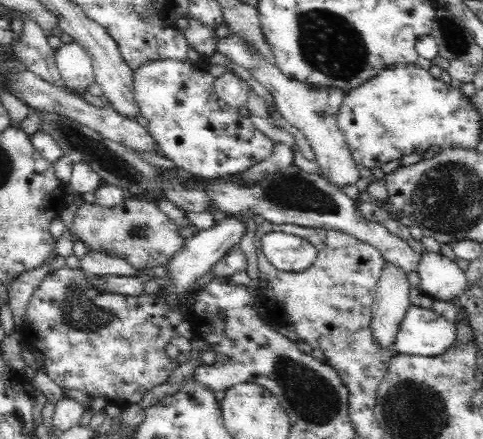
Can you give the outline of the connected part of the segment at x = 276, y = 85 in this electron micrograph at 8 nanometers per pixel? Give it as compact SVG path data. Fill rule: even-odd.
M230 34L227 37L217 39L217 51L223 53L233 63L244 67L252 77L273 95L275 105L285 121L293 127L297 127L307 143L311 145L315 153L315 163L319 167L321 177L337 189L345 189L349 185L355 185L359 177L359 167L353 160L347 140L342 131L339 131L335 114L343 101L345 92L338 89L313 89L299 81L287 79L276 66L276 59L271 54L254 55L246 49L243 38Z

